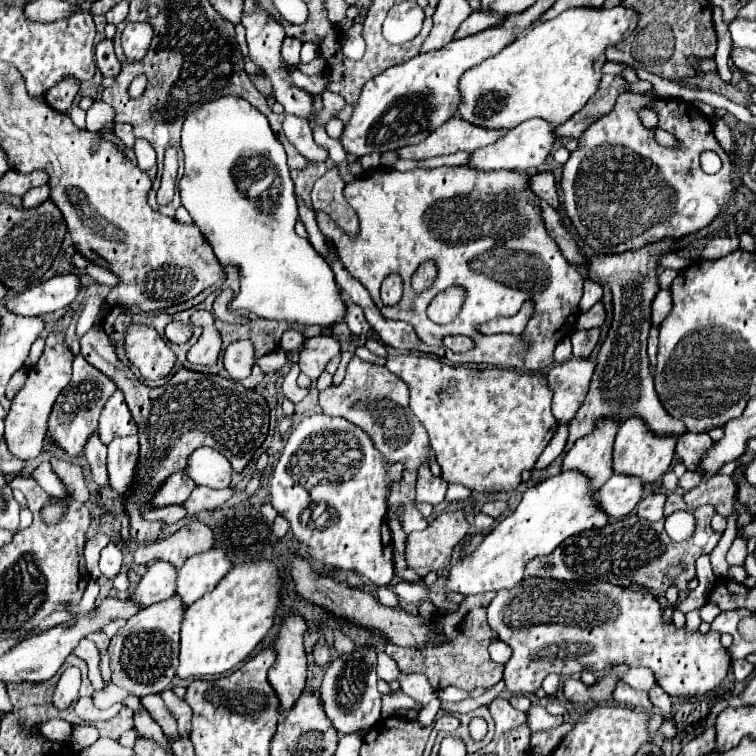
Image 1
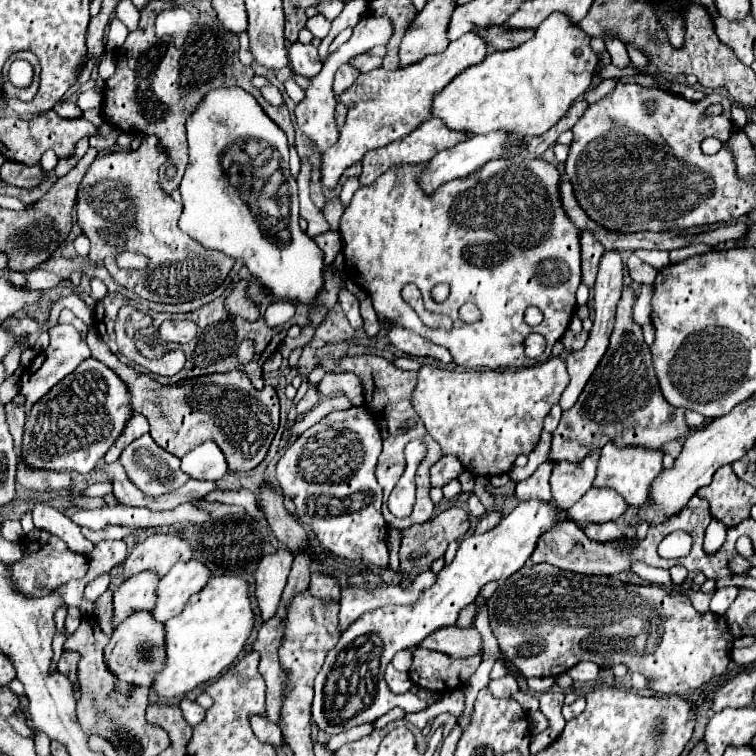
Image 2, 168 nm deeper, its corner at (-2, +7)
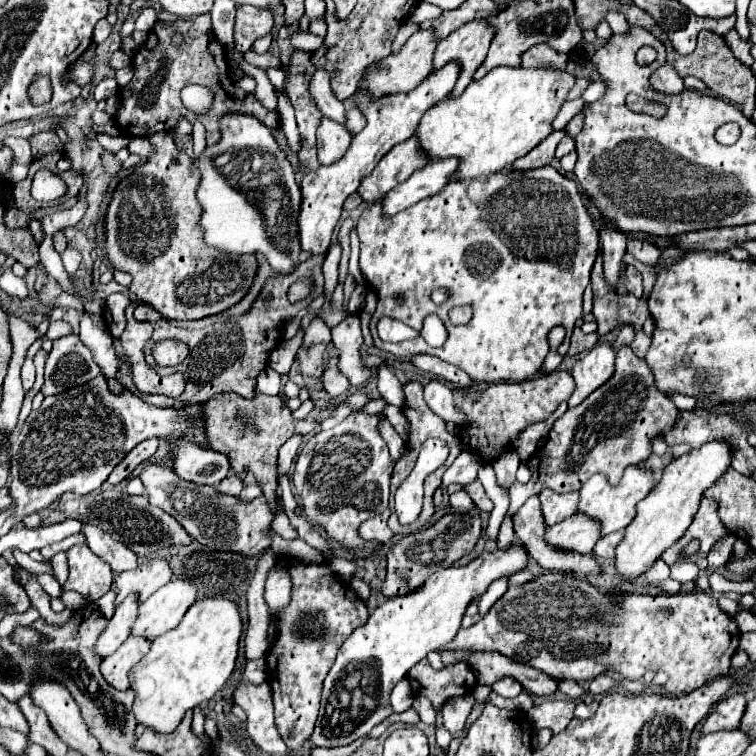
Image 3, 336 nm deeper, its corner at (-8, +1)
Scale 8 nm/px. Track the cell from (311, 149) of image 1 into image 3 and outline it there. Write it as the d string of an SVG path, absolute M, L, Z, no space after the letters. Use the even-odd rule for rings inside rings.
M321 117L321 123L317 127L317 151L319 151L319 161L323 165L331 165L333 161L341 159L351 143L349 131L327 117Z

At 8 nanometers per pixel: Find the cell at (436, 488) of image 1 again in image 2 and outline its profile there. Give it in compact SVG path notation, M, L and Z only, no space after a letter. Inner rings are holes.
M445 455L431 467L431 485L443 487L449 481L457 479L463 471L465 467L459 463L459 459L455 459L455 455Z

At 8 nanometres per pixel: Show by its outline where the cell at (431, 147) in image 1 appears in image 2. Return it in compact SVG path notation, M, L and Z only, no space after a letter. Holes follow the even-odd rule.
M431 117L427 121L423 121L415 131L411 131L411 135L399 139L399 141L393 141L381 149L373 149L369 151L365 157L363 157L363 173L359 175L359 183L361 185L371 185L379 175L383 175L389 167L395 167L395 165L417 165L417 163L425 163L427 159L431 159L437 151L441 149L447 149L451 145L457 145L461 141L469 139L467 133L459 133L459 131L451 131L443 125L443 121Z

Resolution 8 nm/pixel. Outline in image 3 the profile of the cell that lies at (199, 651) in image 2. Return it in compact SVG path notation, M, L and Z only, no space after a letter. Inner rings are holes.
M203 597L185 613L183 621L153 639L151 651L131 669L131 689L137 693L133 713L145 727L171 733L187 709L209 701L229 679L239 653L243 621L239 605L225 597Z

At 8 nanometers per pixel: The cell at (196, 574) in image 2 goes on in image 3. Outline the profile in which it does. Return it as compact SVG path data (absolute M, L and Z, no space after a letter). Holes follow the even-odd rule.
M191 579L169 581L141 603L139 617L131 629L131 635L155 639L161 633L175 629L195 599L197 585Z

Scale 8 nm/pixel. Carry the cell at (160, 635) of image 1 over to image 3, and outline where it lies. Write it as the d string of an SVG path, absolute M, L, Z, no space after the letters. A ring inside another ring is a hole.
M131 635L113 655L105 657L101 661L101 673L103 677L109 681L109 685L113 685L115 689L129 689L131 681L129 681L129 671L133 665L137 665L151 649L151 641L145 637L135 637Z

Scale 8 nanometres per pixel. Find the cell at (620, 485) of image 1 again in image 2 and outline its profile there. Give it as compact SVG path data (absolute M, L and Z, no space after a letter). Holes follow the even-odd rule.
M589 489L573 507L567 509L567 517L575 521L577 527L585 529L591 523L607 523L617 521L623 517L627 505L623 497L615 495L615 491L603 489Z

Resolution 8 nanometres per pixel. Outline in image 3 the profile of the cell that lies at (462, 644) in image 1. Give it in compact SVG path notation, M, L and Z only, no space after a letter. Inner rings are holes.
M419 661L407 675L413 683L415 695L427 697L433 707L441 707L447 699L457 695L473 693L477 679L467 663L455 663L451 667L443 667L435 671L429 661Z

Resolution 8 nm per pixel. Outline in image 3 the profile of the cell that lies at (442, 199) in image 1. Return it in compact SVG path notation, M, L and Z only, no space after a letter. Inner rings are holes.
M551 165L539 167L535 171L517 171L505 167L503 171L497 171L489 177L451 181L435 197L417 201L397 215L385 215L381 205L383 197L365 209L357 223L357 233L367 245L367 249L363 249L363 257L359 259L359 269L379 297L377 311L371 319L375 347L397 357L429 353L461 367L475 381L491 383L523 381L539 373L549 353L547 333L555 325L563 325L567 329L565 341L557 349L561 355L567 353L575 321L583 317L583 291L589 285L591 267L599 249L599 233L593 227L593 219L589 217L573 179L561 175ZM371 217L373 223L369 225ZM545 271L553 271L553 281ZM439 287L451 289L451 299L443 305L435 305L431 301L431 291ZM463 305L473 309L473 317L467 325L455 327L449 323L447 311L451 307ZM431 313L439 315L449 333L445 345L439 349L429 347L425 339L419 337L413 341L385 343L377 335L377 321L381 317L403 321L415 331L421 331L423 319Z

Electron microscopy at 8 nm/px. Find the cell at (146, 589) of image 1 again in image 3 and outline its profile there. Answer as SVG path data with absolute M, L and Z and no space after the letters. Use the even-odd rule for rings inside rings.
M131 593L125 597L125 601L121 605L117 605L115 615L107 623L107 629L101 633L101 637L97 641L97 655L107 657L107 655L115 653L119 649L119 645L129 637L129 631L131 631L133 623L137 621L137 615L139 615L137 593Z

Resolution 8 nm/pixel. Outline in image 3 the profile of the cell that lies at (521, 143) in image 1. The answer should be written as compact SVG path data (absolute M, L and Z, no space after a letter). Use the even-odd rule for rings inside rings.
M457 157L431 161L427 167L413 173L405 183L397 185L393 191L385 195L383 211L387 215L395 215L421 199L437 195L451 183L453 173L459 169L457 163L459 163Z

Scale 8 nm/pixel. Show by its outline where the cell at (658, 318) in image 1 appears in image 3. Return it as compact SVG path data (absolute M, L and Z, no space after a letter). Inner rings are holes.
M631 325L623 327L623 329L621 329L621 333L619 333L619 337L617 337L617 339L615 339L615 343L613 343L615 351L617 351L621 345L629 345L629 341L633 341L633 337L635 337L635 329L633 329Z

